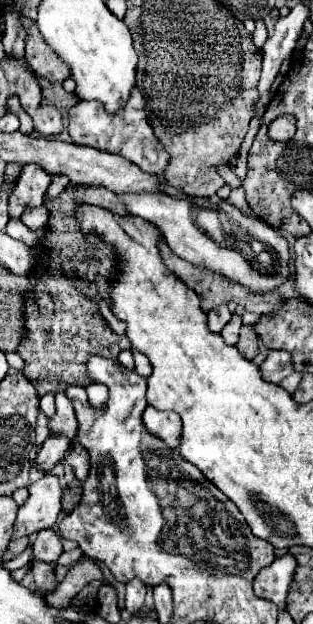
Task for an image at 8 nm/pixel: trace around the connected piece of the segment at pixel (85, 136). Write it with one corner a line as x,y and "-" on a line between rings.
138,87
132,89
130,99
116,113
108,113
104,109
104,105
100,105
96,101
80,101
78,105
74,105
68,111
68,133
72,137
72,143
120,155
120,157
136,163
142,171
152,173
152,175
164,175
164,169
170,161
168,153
164,151
162,143
156,139
150,123
146,121
144,97

